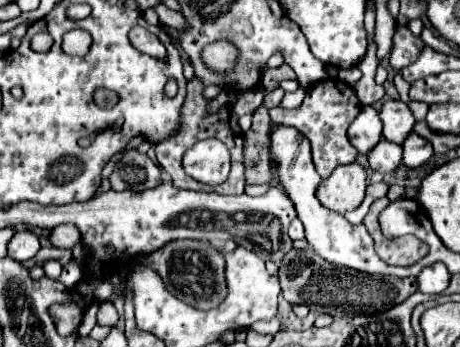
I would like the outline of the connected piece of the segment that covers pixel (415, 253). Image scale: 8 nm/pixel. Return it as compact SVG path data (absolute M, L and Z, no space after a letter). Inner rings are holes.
M379 198L371 204L369 214L365 216L363 224L367 226L369 234L373 236L374 248L377 255L389 264L397 266L407 266L417 262L427 254L427 246L415 238L415 236L403 236L403 238L387 238L381 232L379 226L379 214L389 206L387 198Z

